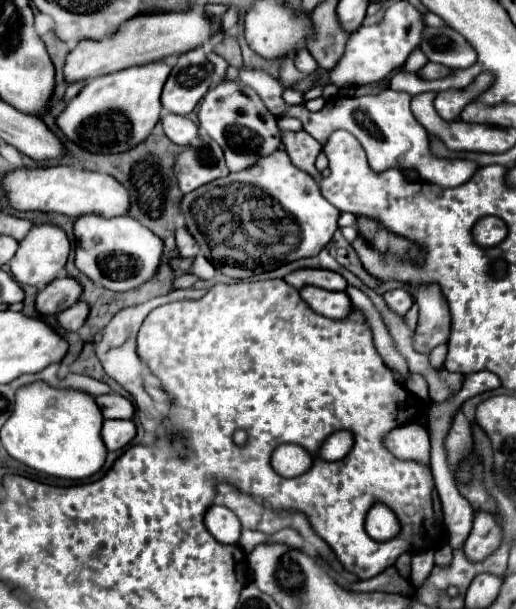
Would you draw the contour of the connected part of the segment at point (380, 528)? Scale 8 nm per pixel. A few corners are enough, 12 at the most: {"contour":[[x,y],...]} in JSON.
{"contour":[[376,502],[366,514],[366,532],[376,540],[400,534],[392,508]]}

